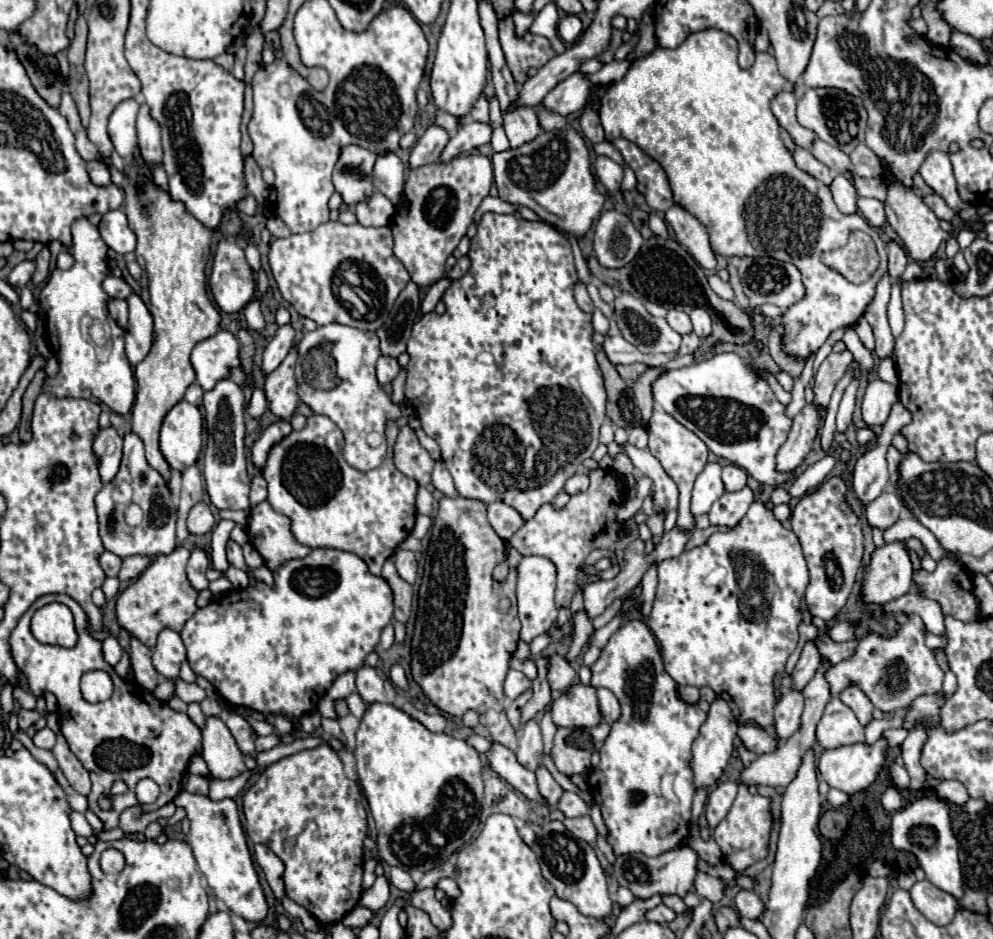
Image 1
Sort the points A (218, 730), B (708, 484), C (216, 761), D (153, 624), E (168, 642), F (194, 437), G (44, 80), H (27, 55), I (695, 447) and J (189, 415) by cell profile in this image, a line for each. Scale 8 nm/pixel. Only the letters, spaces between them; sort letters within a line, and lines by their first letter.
A C
B
D
E
F J
G H
I

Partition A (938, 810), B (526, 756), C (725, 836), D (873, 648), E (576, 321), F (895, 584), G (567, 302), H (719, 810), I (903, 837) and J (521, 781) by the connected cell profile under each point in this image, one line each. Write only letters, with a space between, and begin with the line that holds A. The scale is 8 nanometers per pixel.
A I
B
C
D
E G
F
H
J

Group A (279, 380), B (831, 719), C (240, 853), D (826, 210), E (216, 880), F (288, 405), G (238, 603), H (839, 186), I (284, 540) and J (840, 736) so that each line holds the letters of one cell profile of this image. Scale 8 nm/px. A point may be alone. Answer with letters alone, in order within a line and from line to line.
A F
B J
C E
D
G
H
I

